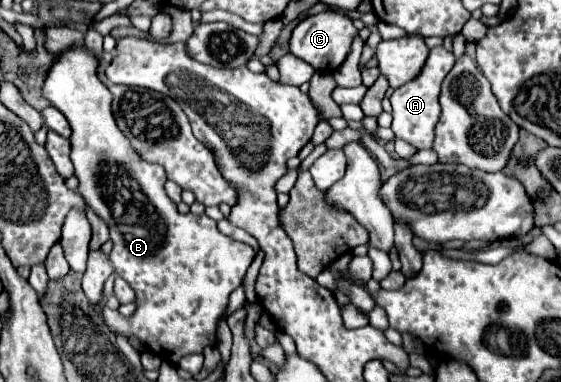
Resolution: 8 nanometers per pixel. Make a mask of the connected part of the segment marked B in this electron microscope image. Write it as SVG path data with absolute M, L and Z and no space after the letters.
M72 48L54 62L42 92L44 98L48 98L52 106L56 106L70 122L70 158L80 180L78 192L84 196L88 208L92 208L108 224L110 238L114 240L110 262L116 274L124 278L136 292L136 312L130 318L104 307L106 326L124 334L126 338L140 338L154 354L174 364L186 354L200 354L206 346L216 344L216 330L228 310L228 296L242 284L244 274L254 260L254 250L244 242L224 236L216 228L216 222L208 216L178 212L176 204L164 192L164 168L160 168L160 164L148 164L144 158L140 158L130 146L128 138L118 130L110 110L112 94L96 76L96 68L96 56L92 56L86 48Z

